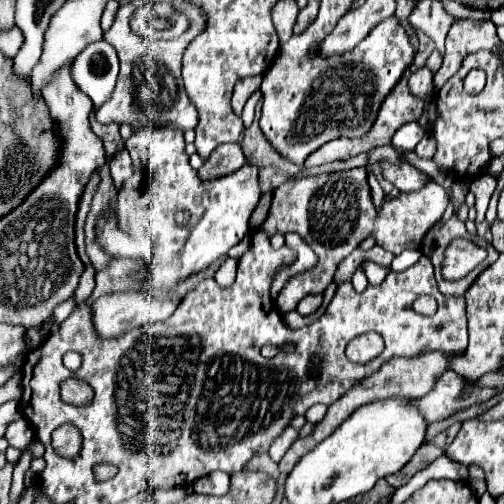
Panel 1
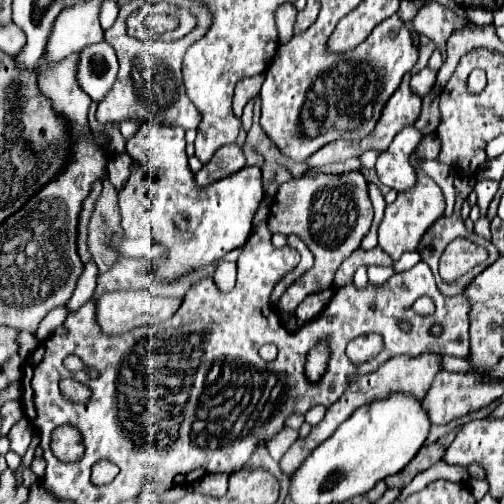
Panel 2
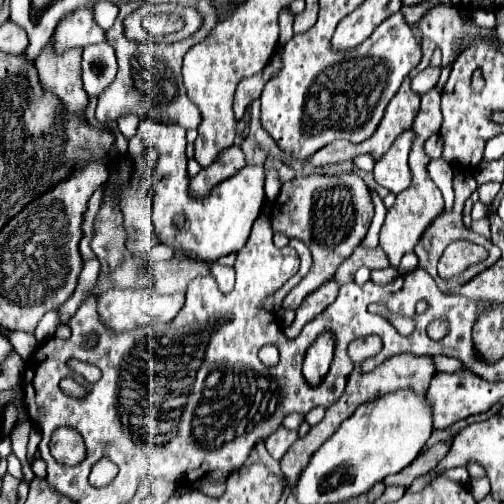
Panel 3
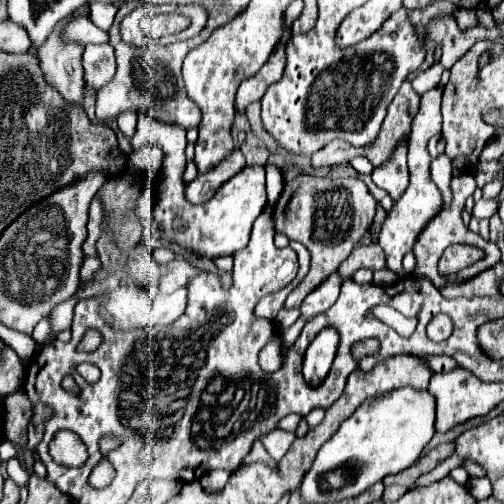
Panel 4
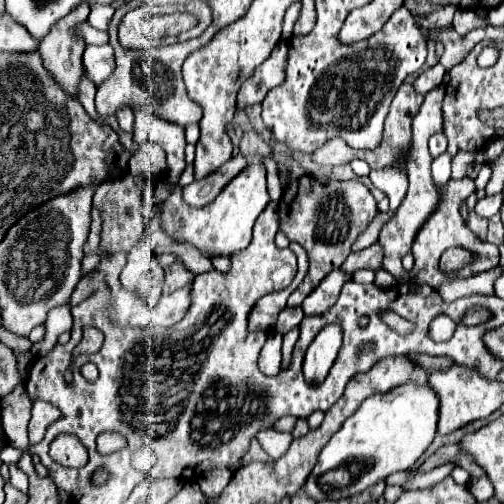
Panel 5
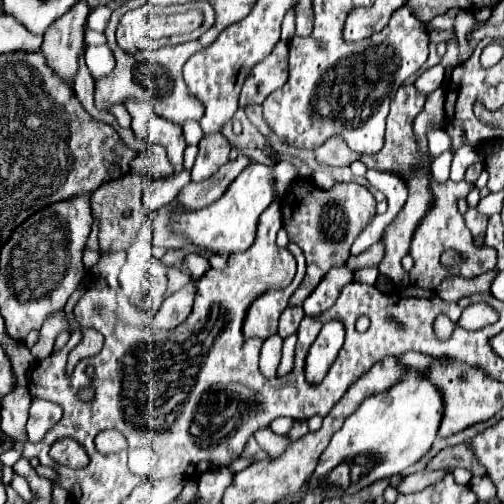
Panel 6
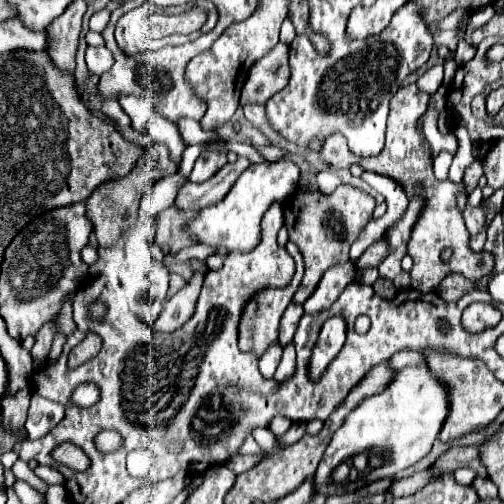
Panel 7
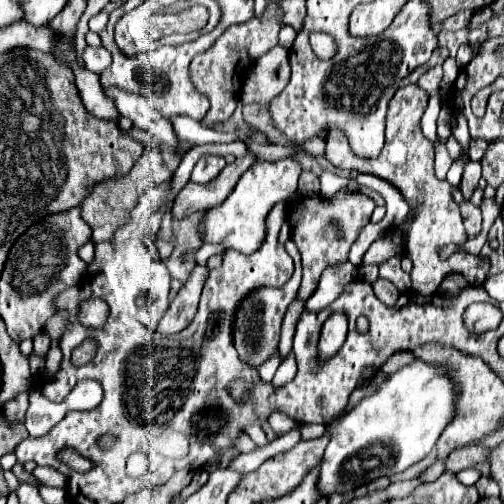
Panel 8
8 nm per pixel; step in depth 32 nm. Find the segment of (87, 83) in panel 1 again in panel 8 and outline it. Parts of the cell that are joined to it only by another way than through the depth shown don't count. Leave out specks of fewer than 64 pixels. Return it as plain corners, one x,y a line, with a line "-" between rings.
87,46
84,50
84,63
90,72
102,74
112,64
112,54
108,50
104,50
102,46
98,46
98,48

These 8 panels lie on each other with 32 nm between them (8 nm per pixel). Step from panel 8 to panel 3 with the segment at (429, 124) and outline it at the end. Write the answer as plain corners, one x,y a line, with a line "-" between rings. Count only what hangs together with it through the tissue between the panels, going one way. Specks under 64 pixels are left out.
438,134
430,136
430,140
424,144
424,150
426,150
426,154
430,158
440,158
440,154
442,154
442,140
440,140
440,136

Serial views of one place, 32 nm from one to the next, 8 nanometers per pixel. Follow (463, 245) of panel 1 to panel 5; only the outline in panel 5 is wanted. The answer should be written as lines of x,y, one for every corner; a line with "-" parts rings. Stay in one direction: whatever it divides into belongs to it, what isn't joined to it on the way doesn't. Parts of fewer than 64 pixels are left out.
452,247
442,254
439,266
444,272
455,272
466,266
473,258
474,255
468,250

